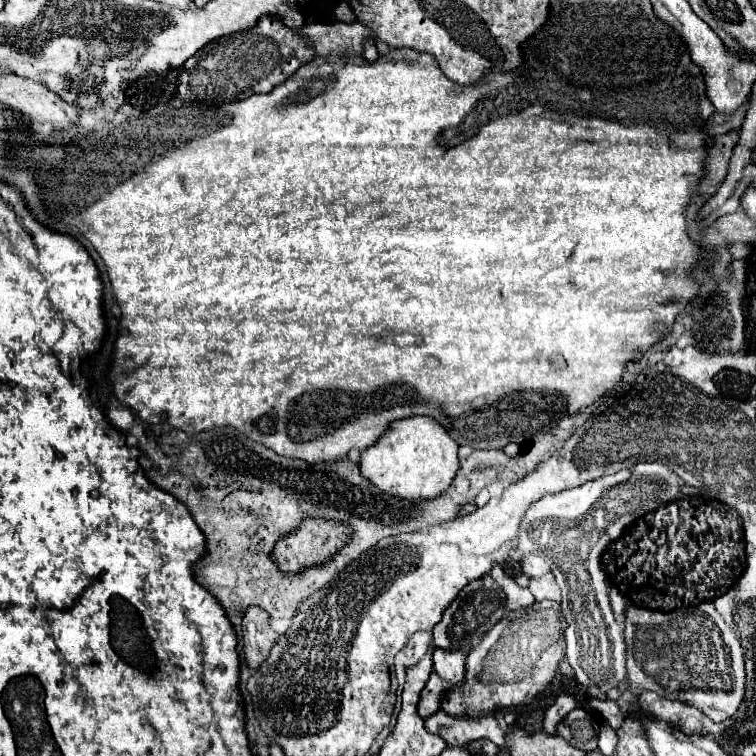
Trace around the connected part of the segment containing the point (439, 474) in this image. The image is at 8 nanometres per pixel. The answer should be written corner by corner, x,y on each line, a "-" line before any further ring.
410,416
392,422
388,430
362,452
360,458
360,470
364,478
368,478
372,484
380,488
388,488
388,494
398,496
398,498
408,498
408,500
418,500
418,498
434,498
442,494
454,480
458,472
458,444
450,438
450,434
444,430
444,426
430,416

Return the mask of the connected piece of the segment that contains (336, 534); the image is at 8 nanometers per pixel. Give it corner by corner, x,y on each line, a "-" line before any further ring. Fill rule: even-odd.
304,518
292,532
286,532
284,536
278,538
278,542
274,544
274,548
270,552
270,558
272,558
272,562
276,562
280,572
298,574
304,568
320,566
320,564
326,564
328,560
332,560
348,544
350,538
352,538
352,530
348,526
344,526
342,522
324,520
324,518

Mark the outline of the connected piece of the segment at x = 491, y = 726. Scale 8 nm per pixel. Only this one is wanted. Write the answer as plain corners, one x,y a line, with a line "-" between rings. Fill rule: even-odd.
438,710
424,718
426,730
432,730
432,734
440,734
446,738
450,746
464,746
472,740
488,738
498,748
506,746
506,730
498,726
494,714
482,714
474,718
458,718
450,716
444,710

